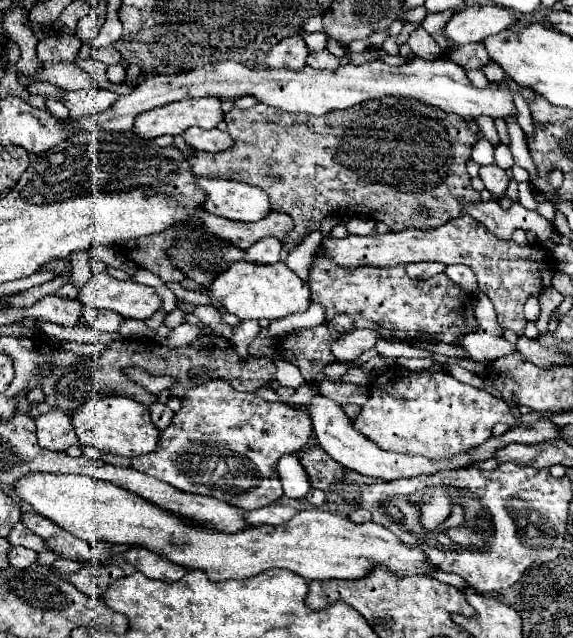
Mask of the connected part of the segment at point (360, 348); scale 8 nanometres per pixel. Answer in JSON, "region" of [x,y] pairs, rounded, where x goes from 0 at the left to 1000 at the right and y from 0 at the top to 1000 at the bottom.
{"region":[[[614,517],[607,524],[597,524],[583,539],[579,539],[579,552],[590,564],[618,564],[628,555],[642,552],[646,545],[656,542],[660,536],[660,520],[653,517]]]}

